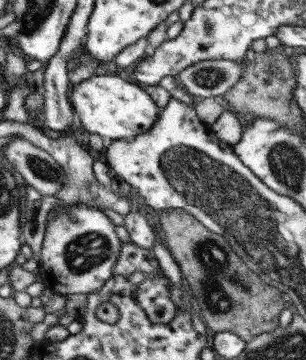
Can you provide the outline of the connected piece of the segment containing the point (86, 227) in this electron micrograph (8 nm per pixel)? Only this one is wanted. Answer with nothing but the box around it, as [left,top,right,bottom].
[40,206,120,295]

